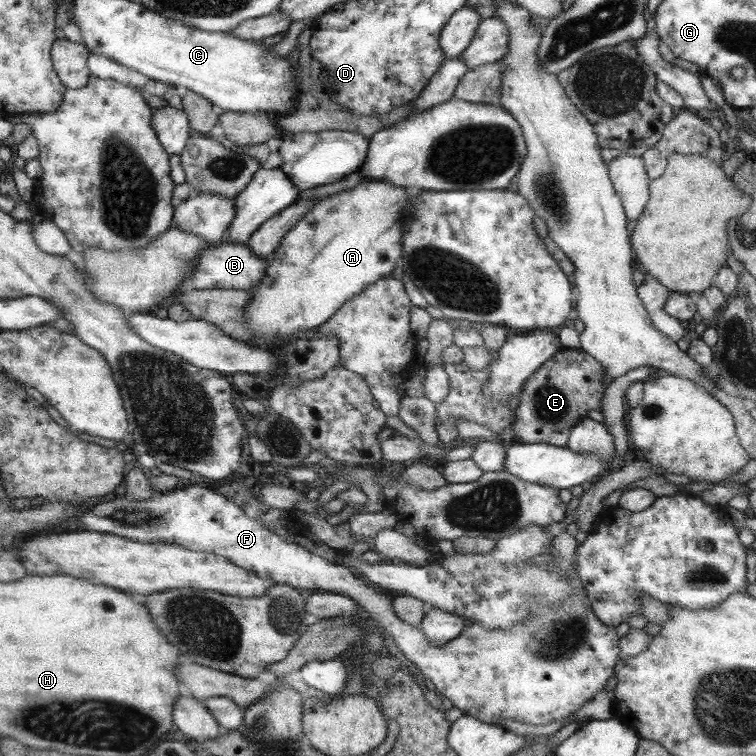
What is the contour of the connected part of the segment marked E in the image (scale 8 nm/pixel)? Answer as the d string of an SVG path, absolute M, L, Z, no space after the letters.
M562 346L549 358L521 391L520 404L515 410L515 422L511 425L518 443L550 443L566 447L570 433L578 421L588 416L588 410L602 412L605 402L604 366L593 355L582 349Z

